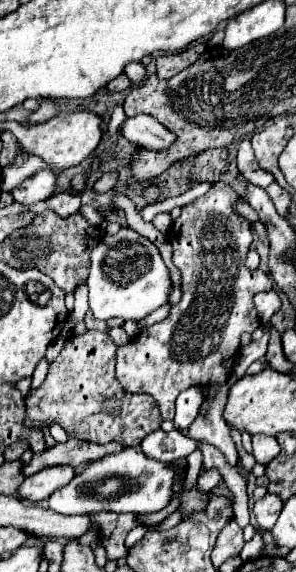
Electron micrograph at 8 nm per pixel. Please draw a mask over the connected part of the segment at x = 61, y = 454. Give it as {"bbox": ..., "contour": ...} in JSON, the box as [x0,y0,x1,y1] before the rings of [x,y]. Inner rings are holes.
{"bbox":[24,437,124,475],"contour":[[[70,437],[66,443],[56,443],[52,449],[46,449],[40,455],[34,455],[30,463],[24,465],[24,473],[32,475],[38,473],[44,467],[52,465],[72,465],[80,467],[86,463],[92,463],[96,459],[102,459],[104,455],[118,453],[124,447],[120,443],[108,443],[108,445],[96,445],[90,441],[82,441],[76,437]]]}

